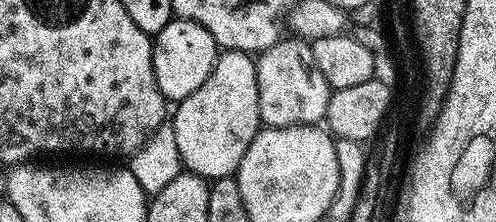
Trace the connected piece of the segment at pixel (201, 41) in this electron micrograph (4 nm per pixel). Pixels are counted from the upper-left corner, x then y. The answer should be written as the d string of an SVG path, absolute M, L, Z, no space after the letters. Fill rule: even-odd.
M173 19L168 21L162 31L155 34L152 42L152 62L154 63L154 79L162 91L162 95L169 102L179 103L186 99L210 75L218 56L218 46L214 35L206 31L197 21Z

